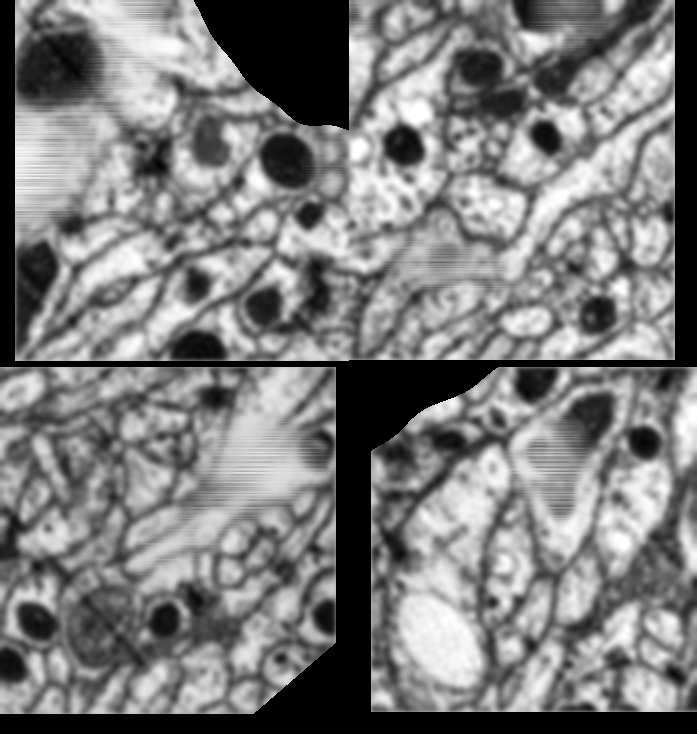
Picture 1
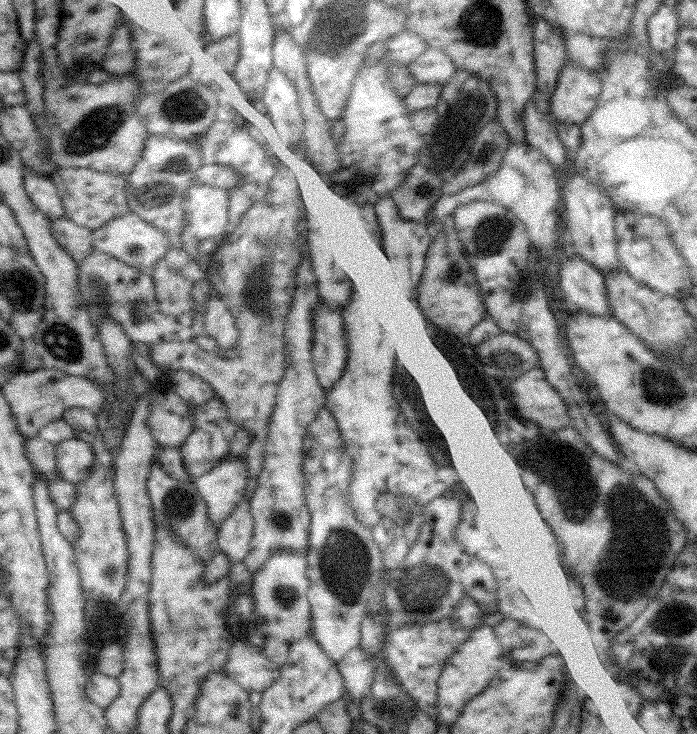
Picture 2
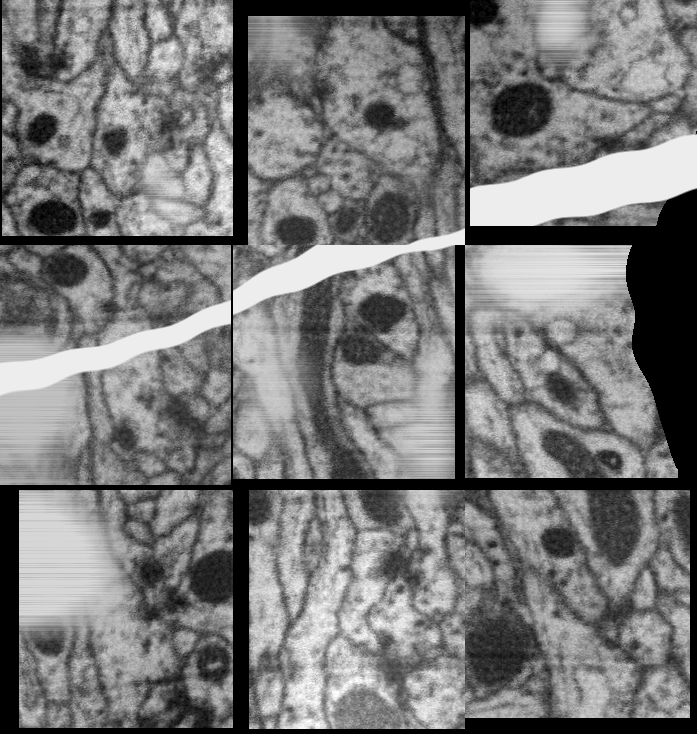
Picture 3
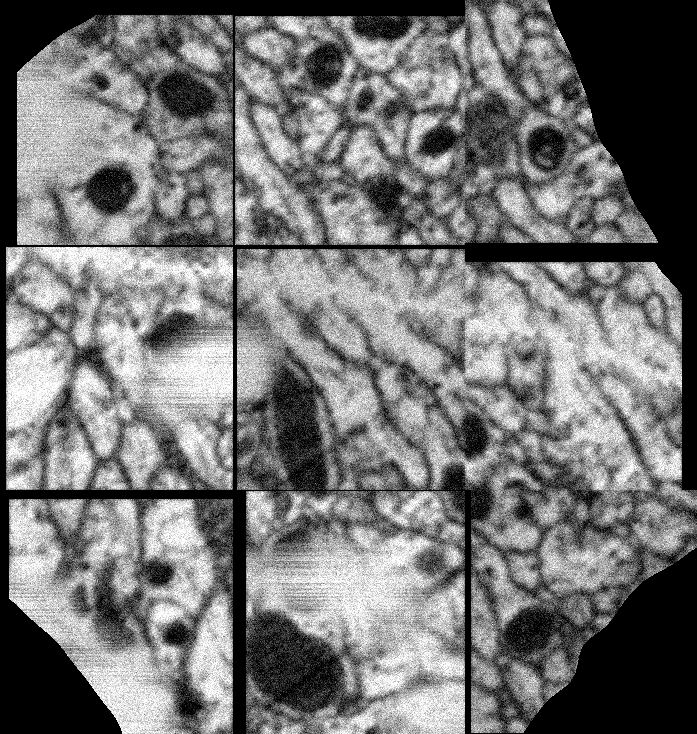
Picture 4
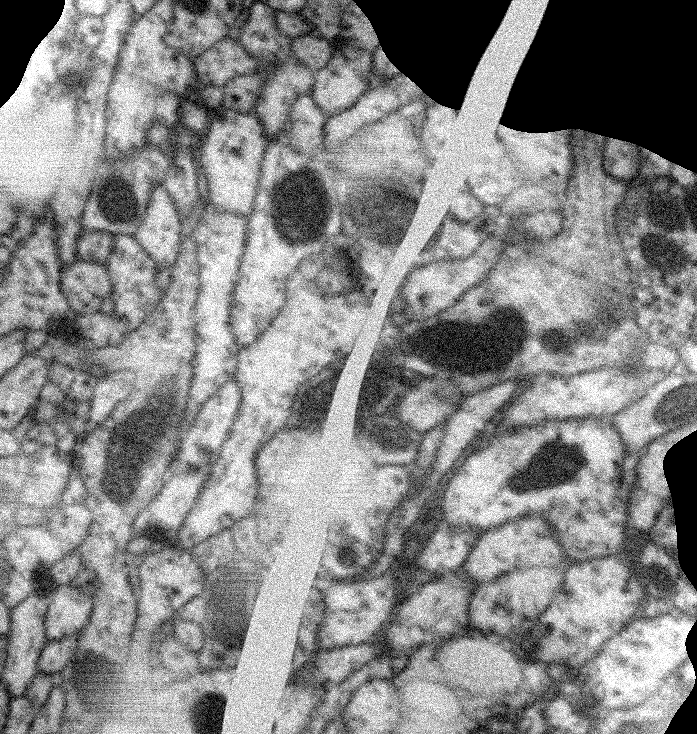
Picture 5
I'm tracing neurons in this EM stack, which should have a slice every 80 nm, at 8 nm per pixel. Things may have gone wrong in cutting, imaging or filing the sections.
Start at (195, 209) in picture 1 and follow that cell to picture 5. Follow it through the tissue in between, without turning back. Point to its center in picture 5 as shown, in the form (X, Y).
(394, 144)

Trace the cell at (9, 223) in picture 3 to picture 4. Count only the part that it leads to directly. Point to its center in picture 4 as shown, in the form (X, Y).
(464, 43)

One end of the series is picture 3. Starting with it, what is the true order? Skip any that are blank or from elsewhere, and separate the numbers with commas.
3, 1, 4, 2, 5

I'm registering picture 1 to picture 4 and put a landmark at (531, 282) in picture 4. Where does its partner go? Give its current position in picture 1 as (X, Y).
(176, 511)

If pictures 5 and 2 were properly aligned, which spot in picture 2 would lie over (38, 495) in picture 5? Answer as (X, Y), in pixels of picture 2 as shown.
(201, 203)

